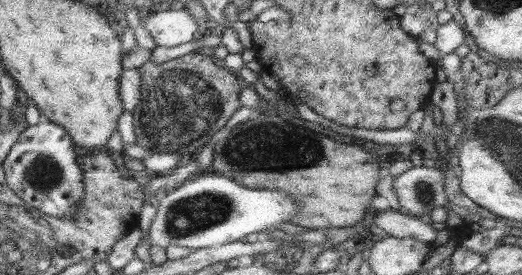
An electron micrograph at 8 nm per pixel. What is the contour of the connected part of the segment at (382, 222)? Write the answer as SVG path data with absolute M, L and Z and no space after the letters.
M389 208L375 215L373 225L383 230L388 237L409 238L425 243L432 243L437 234L437 231L419 219L403 214L402 211L392 211Z

